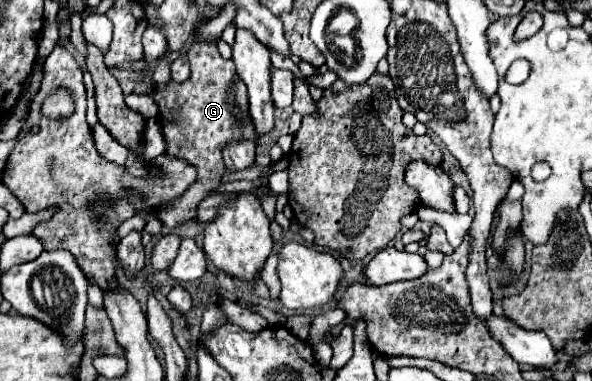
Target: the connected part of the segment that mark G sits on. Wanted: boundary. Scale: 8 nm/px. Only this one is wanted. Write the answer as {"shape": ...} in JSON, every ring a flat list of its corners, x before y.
{"shape":[[193,43,187,57,191,63,191,77,183,83,171,79,165,85,155,85,151,95,159,109,161,133,167,145,165,155,183,159,197,169,197,181,185,191,185,195,165,201,157,207,161,223,169,229,197,219,199,203,223,183,225,145,239,141,259,143,253,119,249,117,249,95,245,83,237,75,235,63,231,59,223,59,213,43]]}

